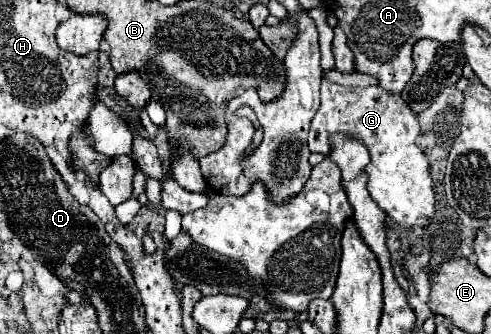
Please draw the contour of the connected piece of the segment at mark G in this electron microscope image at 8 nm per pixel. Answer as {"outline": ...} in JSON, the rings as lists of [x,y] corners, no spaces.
{"outline":[[[329,81],[321,83],[321,105],[313,117],[311,129],[309,129],[309,151],[311,153],[321,153],[329,155],[331,143],[329,135],[333,131],[345,131],[355,135],[359,141],[363,141],[371,153],[371,161],[365,167],[367,169],[367,189],[371,197],[379,203],[379,207],[387,213],[389,221],[403,229],[413,229],[413,227],[427,227],[431,219],[437,213],[437,199],[433,191],[433,179],[431,179],[431,169],[429,169],[429,157],[415,145],[417,135],[421,133],[419,121],[413,115],[413,111],[407,107],[407,103],[393,93],[387,93],[379,87],[343,87],[335,85]]]}

